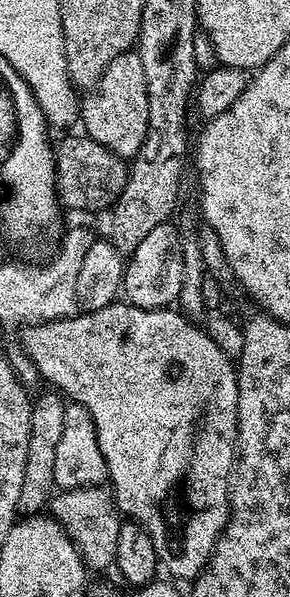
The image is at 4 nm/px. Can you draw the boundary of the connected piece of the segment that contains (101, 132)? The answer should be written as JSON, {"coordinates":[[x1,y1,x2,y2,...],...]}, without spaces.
{"coordinates":[[131,50,120,54,120,58,112,58,110,65,102,71,102,76,93,88,85,93,84,99,80,104,80,124,83,124,85,135,91,136,96,142,100,142,100,146,104,146,108,150,112,150,118,156,123,158,133,158,140,150,140,146,144,142,144,138,148,134,148,86,144,82,144,65,140,63,137,51]]}

